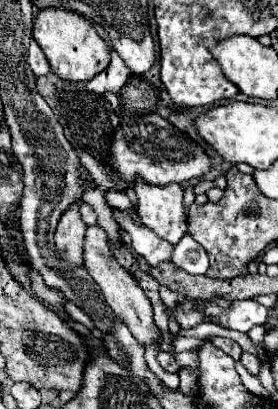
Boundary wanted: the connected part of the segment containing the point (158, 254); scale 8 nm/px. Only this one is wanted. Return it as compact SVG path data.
M113 209L113 219L131 237L131 249L141 255L151 267L159 265L161 261L171 261L173 245L155 237L155 233L151 233L151 229L147 229L143 223L135 221L129 217L129 213L123 213L119 209Z

